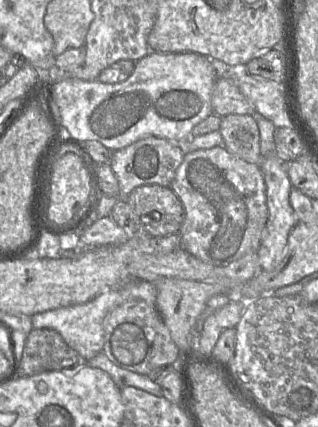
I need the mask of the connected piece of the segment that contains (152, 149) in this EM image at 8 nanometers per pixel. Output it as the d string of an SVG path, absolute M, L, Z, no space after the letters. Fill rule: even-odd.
M154 136L142 138L123 149L112 152L110 167L117 177L121 197L127 197L135 188L143 185L156 184L171 188L176 171L184 157L177 142Z

